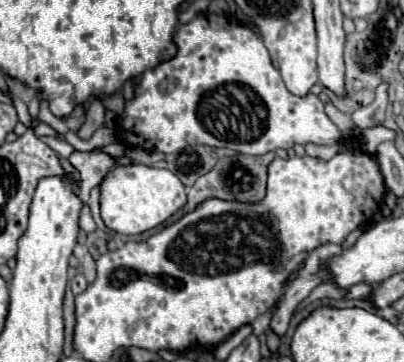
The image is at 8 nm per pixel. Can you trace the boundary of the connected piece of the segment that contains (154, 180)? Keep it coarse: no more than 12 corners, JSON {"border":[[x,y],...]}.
{"border":[[141,163],[103,177],[103,223],[123,235],[187,201],[175,173]]}

